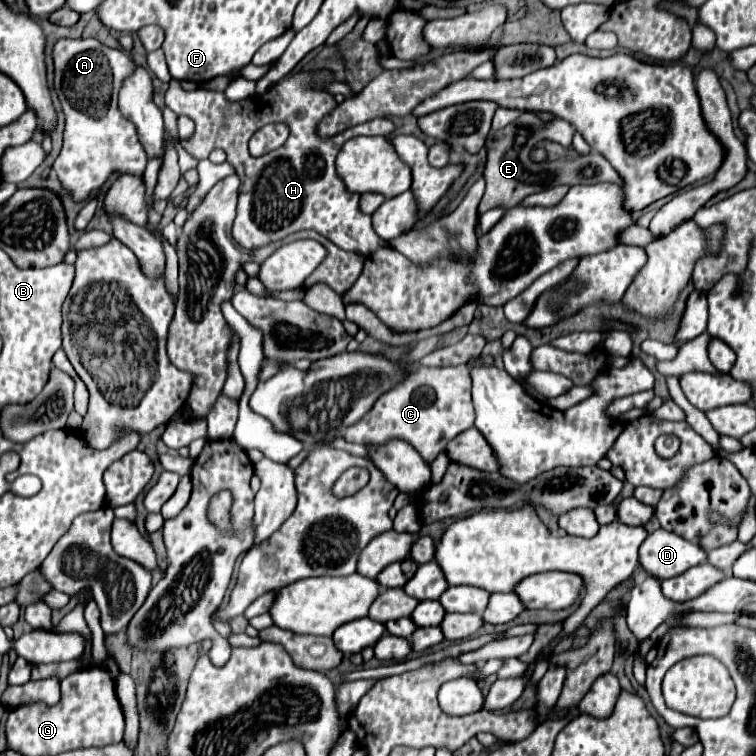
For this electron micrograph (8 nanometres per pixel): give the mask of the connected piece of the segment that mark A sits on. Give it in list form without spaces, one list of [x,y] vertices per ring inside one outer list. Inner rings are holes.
[[[94,38],[82,40],[58,40],[54,46],[54,90],[62,102],[62,110],[66,116],[66,130],[64,130],[64,146],[60,156],[54,162],[54,170],[62,182],[62,188],[70,192],[74,202],[86,202],[92,192],[100,190],[110,174],[134,174],[144,176],[146,168],[146,152],[138,140],[138,134],[134,130],[134,124],[124,118],[124,114],[118,110],[118,92],[122,88],[122,82],[134,72],[134,62],[128,58],[124,50],[114,50],[104,44],[100,44]]]

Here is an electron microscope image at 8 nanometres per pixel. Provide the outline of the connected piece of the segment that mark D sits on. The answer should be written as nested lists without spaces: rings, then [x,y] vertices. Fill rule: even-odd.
[[[662,528],[652,532],[640,546],[640,566],[646,570],[646,574],[658,578],[660,582],[680,576],[704,560],[706,552],[698,544]]]

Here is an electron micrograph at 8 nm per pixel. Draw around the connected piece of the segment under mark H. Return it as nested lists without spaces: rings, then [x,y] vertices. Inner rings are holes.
[[[320,70],[320,72],[300,72],[296,76],[290,76],[290,78],[284,78],[282,82],[278,82],[276,86],[272,86],[266,94],[262,96],[250,96],[246,100],[240,100],[240,102],[226,102],[224,98],[224,92],[212,92],[212,90],[204,90],[204,88],[196,88],[192,92],[186,92],[180,88],[180,84],[176,80],[170,82],[170,88],[166,92],[166,106],[170,110],[174,110],[176,114],[184,114],[188,118],[194,120],[196,128],[194,128],[194,134],[186,140],[182,140],[182,148],[194,156],[196,160],[204,160],[208,158],[208,154],[212,152],[212,148],[222,148],[226,154],[228,154],[228,162],[234,166],[238,178],[240,178],[240,196],[238,196],[238,214],[236,214],[236,220],[234,220],[234,226],[232,226],[232,238],[252,250],[252,248],[260,248],[260,246],[266,246],[270,242],[278,242],[278,240],[284,240],[288,234],[292,232],[298,232],[298,230],[316,230],[318,234],[326,236],[330,242],[334,242],[338,248],[342,250],[352,250],[352,252],[362,252],[364,256],[372,254],[374,250],[378,250],[380,246],[384,246],[386,242],[382,242],[382,238],[376,236],[374,228],[372,228],[372,222],[370,222],[370,216],[362,214],[360,208],[358,208],[358,200],[360,200],[360,194],[352,194],[344,182],[338,178],[336,174],[336,154],[338,150],[344,146],[344,142],[348,142],[350,138],[356,138],[356,136],[390,136],[394,132],[394,124],[388,120],[388,118],[376,118],[376,120],[370,120],[366,124],[360,124],[360,126],[354,126],[354,128],[348,128],[344,130],[342,134],[334,136],[334,138],[328,138],[328,140],[322,140],[318,134],[316,134],[316,126],[318,122],[330,114],[336,106],[336,100],[332,94],[328,92],[320,92],[320,90],[310,90],[306,88],[306,84],[310,80],[330,80],[330,72],[328,70]],[[276,122],[282,122],[290,128],[290,136],[288,140],[274,152],[268,152],[264,154],[262,158],[254,158],[250,156],[248,152],[248,140],[250,136],[264,124],[276,124]]]

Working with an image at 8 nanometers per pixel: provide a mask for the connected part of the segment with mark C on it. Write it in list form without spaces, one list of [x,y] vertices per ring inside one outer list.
[[[468,364],[446,368],[418,366],[410,370],[398,386],[382,394],[362,422],[346,428],[344,440],[372,446],[384,446],[390,440],[406,440],[426,462],[432,462],[454,436],[470,426],[474,426],[474,406]]]

